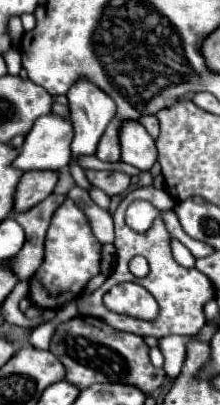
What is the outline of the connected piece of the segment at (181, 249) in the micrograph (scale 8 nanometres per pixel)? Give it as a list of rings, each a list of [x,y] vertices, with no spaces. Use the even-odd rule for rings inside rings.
[[[171,239],[171,250],[175,261],[181,266],[195,266],[195,258],[193,254],[179,242],[179,240]]]

